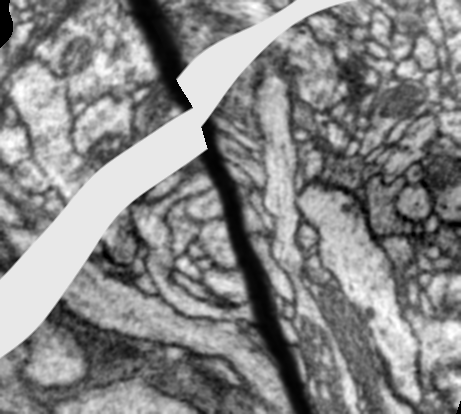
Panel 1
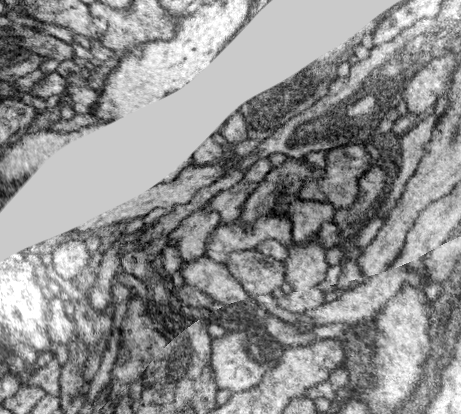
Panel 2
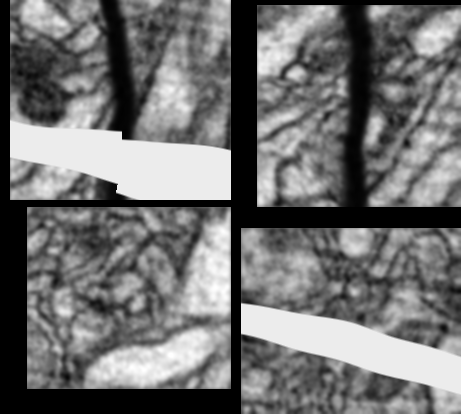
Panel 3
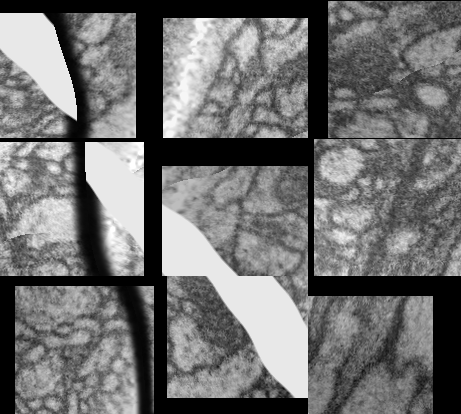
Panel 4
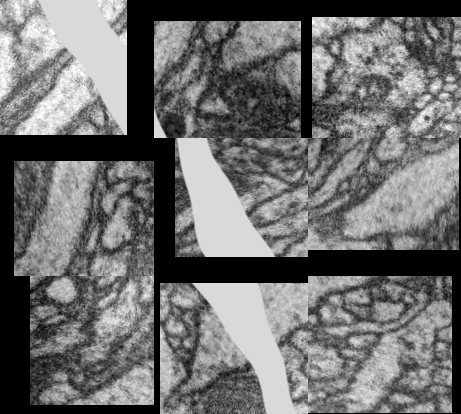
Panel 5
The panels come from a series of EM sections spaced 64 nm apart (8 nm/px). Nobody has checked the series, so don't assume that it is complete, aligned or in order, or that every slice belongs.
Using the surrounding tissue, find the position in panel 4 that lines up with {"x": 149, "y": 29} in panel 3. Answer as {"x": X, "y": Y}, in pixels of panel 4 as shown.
{"x": 433, "y": 235}

